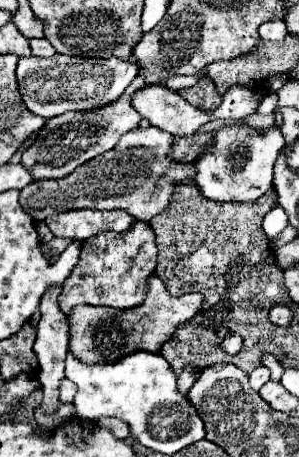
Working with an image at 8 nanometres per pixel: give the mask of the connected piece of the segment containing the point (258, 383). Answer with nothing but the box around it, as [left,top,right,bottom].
[248,367,270,391]

